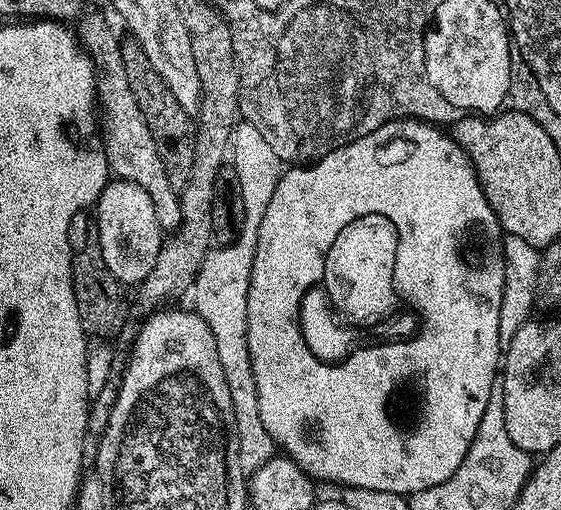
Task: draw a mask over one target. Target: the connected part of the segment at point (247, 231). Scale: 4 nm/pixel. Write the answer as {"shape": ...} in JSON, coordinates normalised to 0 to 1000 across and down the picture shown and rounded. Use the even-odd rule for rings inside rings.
{"shape":[[[426,237],[417,251],[414,273],[414,318],[417,310],[417,341],[424,347],[424,373],[431,378],[431,420],[439,429],[431,435],[431,453],[424,459],[417,482],[376,486],[367,494],[367,508],[357,518],[353,539],[346,545],[342,606],[378,643],[378,659],[385,659],[385,698],[392,698],[392,714],[399,720],[399,745],[406,745],[406,761],[414,769],[414,800],[421,808],[421,847],[424,849],[424,900],[433,929],[444,933],[463,918],[476,902],[490,896],[492,876],[485,855],[478,855],[478,839],[471,839],[471,824],[463,820],[463,776],[456,765],[456,737],[449,733],[449,698],[442,690],[442,565],[449,541],[449,510],[456,510],[456,471],[463,455],[463,431],[471,431],[471,416],[478,416],[478,398],[485,394],[485,376],[492,376],[492,361],[503,351],[506,320],[485,298],[478,275],[449,251],[449,243]]]}

